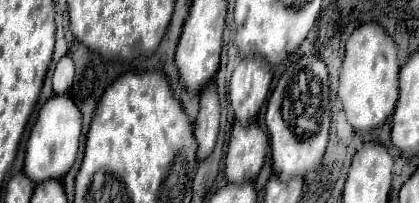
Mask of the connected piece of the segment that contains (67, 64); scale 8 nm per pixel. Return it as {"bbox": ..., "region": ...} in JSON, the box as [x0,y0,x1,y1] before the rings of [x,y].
{"bbox":[52,54,74,94],"region":[[[68,54],[58,60],[52,82],[54,82],[54,94],[66,94],[70,90],[74,82],[74,62]]]}

